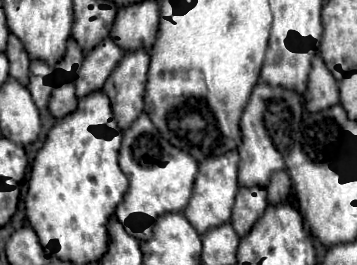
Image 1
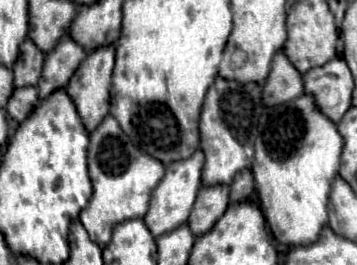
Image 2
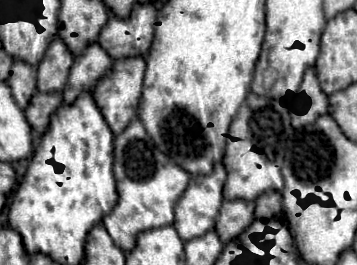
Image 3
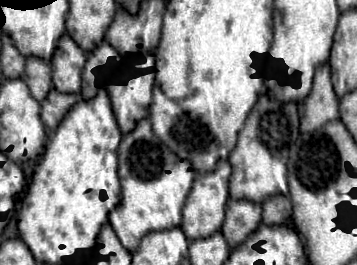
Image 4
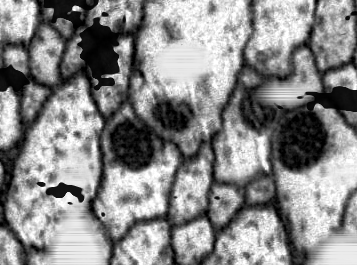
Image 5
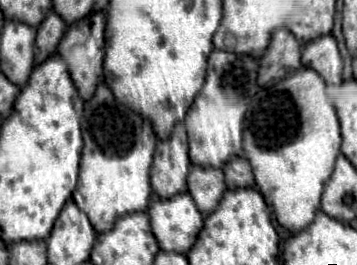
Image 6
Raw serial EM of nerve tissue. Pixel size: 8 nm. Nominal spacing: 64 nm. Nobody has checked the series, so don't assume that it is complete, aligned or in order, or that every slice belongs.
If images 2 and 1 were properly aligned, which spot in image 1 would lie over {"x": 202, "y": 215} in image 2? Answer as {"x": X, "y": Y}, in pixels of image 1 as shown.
{"x": 244, "y": 211}

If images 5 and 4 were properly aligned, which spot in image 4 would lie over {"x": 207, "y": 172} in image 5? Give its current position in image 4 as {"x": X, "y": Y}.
{"x": 222, "y": 184}

